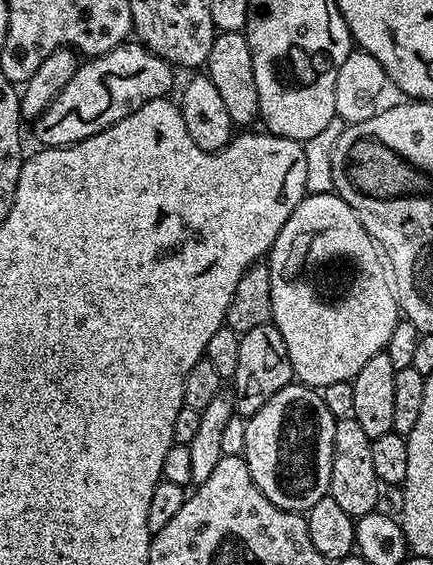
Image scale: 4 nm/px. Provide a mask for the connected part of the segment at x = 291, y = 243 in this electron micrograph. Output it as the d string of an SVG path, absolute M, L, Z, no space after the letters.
M334 193L308 194L301 200L297 209L293 209L289 221L285 221L281 233L277 233L275 243L269 252L269 266L271 268L271 292L273 293L271 317L275 328L279 330L285 341L285 349L289 353L289 361L291 362L291 373L298 382L306 383L308 387L321 389L325 385L333 385L337 381L350 381L355 378L357 373L361 373L361 368L365 365L365 361L369 361L369 357L380 354L386 348L389 336L393 334L393 329L399 324L401 318L399 301L396 299L392 284L389 282L384 256L375 240L371 238L371 234L363 227L357 213L340 195Z

